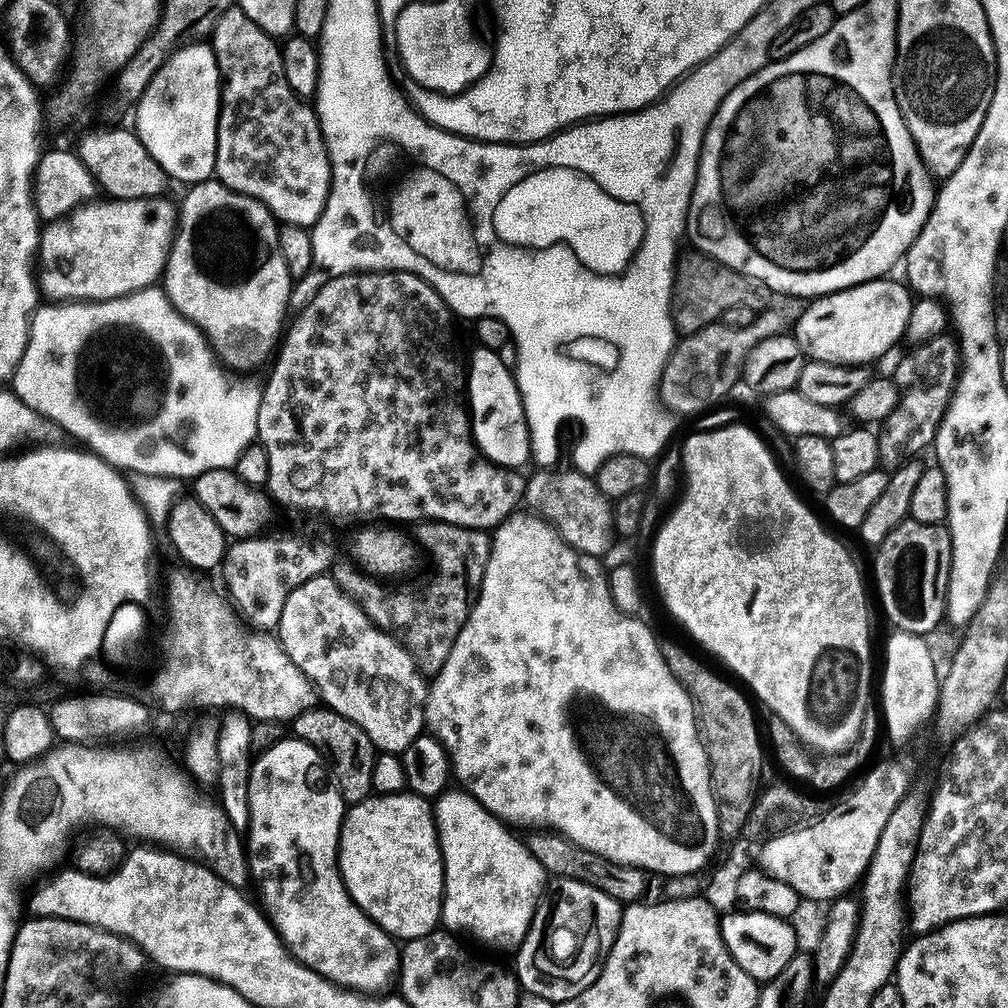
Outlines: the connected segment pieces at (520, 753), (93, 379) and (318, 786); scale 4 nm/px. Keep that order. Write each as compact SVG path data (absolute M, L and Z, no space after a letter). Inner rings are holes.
M535 514L520 515L509 516L501 524L497 524L491 533L492 549L486 562L486 574L482 578L480 592L466 618L466 626L462 626L450 650L450 658L446 658L446 666L442 666L442 670L436 673L428 689L428 704L424 708L427 731L448 752L455 779L460 779L467 792L497 820L509 825L528 826L534 826L539 821L552 821L559 835L607 860L614 860L618 864L632 864L649 874L661 872L664 876L692 876L698 856L691 854L689 849L668 843L663 837L652 833L648 824L632 813L628 804L624 804L624 800L632 800L632 796L628 796L628 780L611 784L607 778L612 776L612 772L616 772L616 768L600 768L600 764L616 764L616 748L652 748L652 752L656 752L656 764L664 764L664 760L668 760L668 764L676 764L676 768L680 768L670 746L688 746L688 750L696 750L696 756L700 756L702 760L706 745L698 735L696 709L688 691L666 666L664 655L660 653L660 644L652 637L651 630L642 621L636 620L640 618L635 615L617 611L608 590L606 568L600 565L601 561L565 544L548 521Z
M149 286L141 288L138 292L131 292L129 296L119 296L113 300L48 302L45 308L44 305L37 307L36 311L32 313L28 329L28 345L22 354L20 365L16 367L10 384L16 393L16 397L26 406L34 409L40 416L44 412L44 364L48 364L48 352L56 352L56 360L60 360L60 352L64 352L64 356L74 356L78 360L81 359L81 356L85 361L88 359L88 388L92 391L92 400L96 403L97 409L95 408L96 413L92 419L84 420L84 428L80 428L80 437L88 436L87 447L100 459L106 461L107 464L111 464L117 470L129 468L132 474L195 478L201 476L205 470L214 470L215 468L231 469L235 465L237 458L243 454L245 448L249 447L257 439L256 419L258 418L258 406L260 405L261 385L259 383L257 385L247 384L244 380L236 380L232 384L231 378L224 373L224 370L226 370L225 365L218 359L209 338L172 305L163 287ZM76 344L82 345L82 354L76 351Z
M283 738L275 744L270 745L251 761L248 769L250 776L250 822L246 833L246 851L248 854L248 871L254 884L260 887L260 892L264 895L264 902L270 908L269 915L272 919L273 927L276 929L283 945L304 965L305 968L312 968L320 976L325 976L333 984L355 990L361 994L376 994L388 983L393 983L400 966L400 948L397 941L389 936L374 923L362 909L350 898L344 886L344 880L340 877L340 865L338 863L338 853L340 850L340 826L344 822L346 805L340 796L340 791L330 783L329 773L326 765L321 760L320 755L304 740L295 738Z

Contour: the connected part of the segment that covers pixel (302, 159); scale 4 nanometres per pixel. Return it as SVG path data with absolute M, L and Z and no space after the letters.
M239 6L223 9L215 20L216 29L210 43L220 67L221 82L215 179L230 190L265 204L277 221L311 229L324 212L328 192L332 189L332 163L320 132L320 121L315 111L294 94L290 82L286 82L282 48L273 37L254 26Z

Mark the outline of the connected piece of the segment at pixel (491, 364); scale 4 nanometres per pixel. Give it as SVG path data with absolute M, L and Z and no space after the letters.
M479 346L473 347L472 357L469 358L468 364L466 360L466 404L470 409L470 423L472 425L472 439L476 448L479 449L480 455L488 460L489 463L495 465L497 468L507 470L520 470L523 469L524 463L529 463L530 460L530 441L528 439L528 422L524 418L524 402L520 399L520 388L516 384L516 377L514 372L502 366L501 359L498 352L490 350L489 348L482 348Z

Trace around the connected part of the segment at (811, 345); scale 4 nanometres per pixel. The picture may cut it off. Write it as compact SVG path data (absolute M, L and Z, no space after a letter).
M877 278L858 284L854 288L843 288L841 292L829 291L828 296L816 301L809 309L801 313L801 318L794 326L794 335L800 342L800 347L813 360L821 360L827 364L842 364L845 366L868 366L879 361L886 350L897 347L905 339L908 331L908 319L914 303L914 296L903 283L899 284L892 278Z

